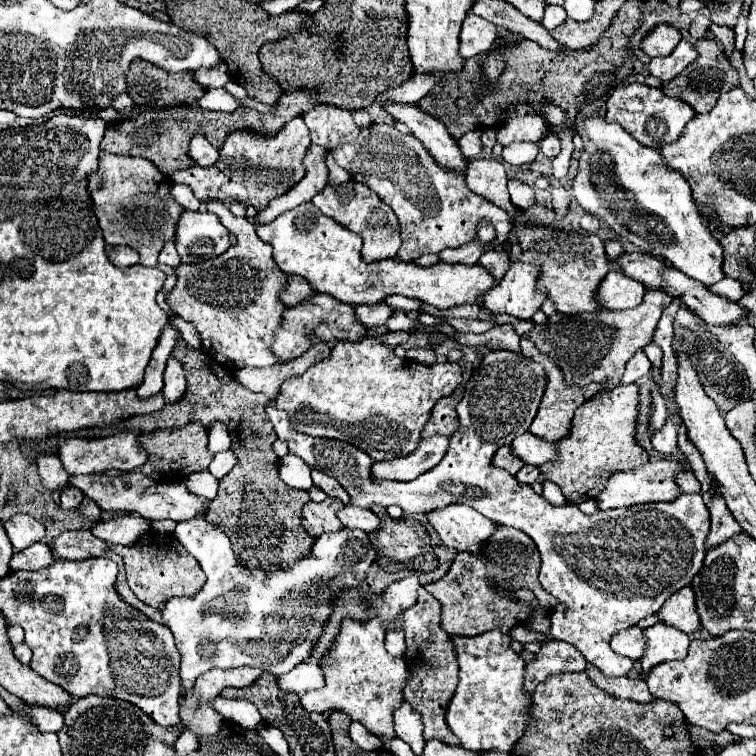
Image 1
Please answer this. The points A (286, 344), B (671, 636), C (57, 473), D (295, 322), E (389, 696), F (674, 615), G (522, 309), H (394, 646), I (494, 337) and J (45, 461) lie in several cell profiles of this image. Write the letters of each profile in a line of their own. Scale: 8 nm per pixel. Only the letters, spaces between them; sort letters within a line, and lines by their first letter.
A D
B
C J
E
F
G
H
I

